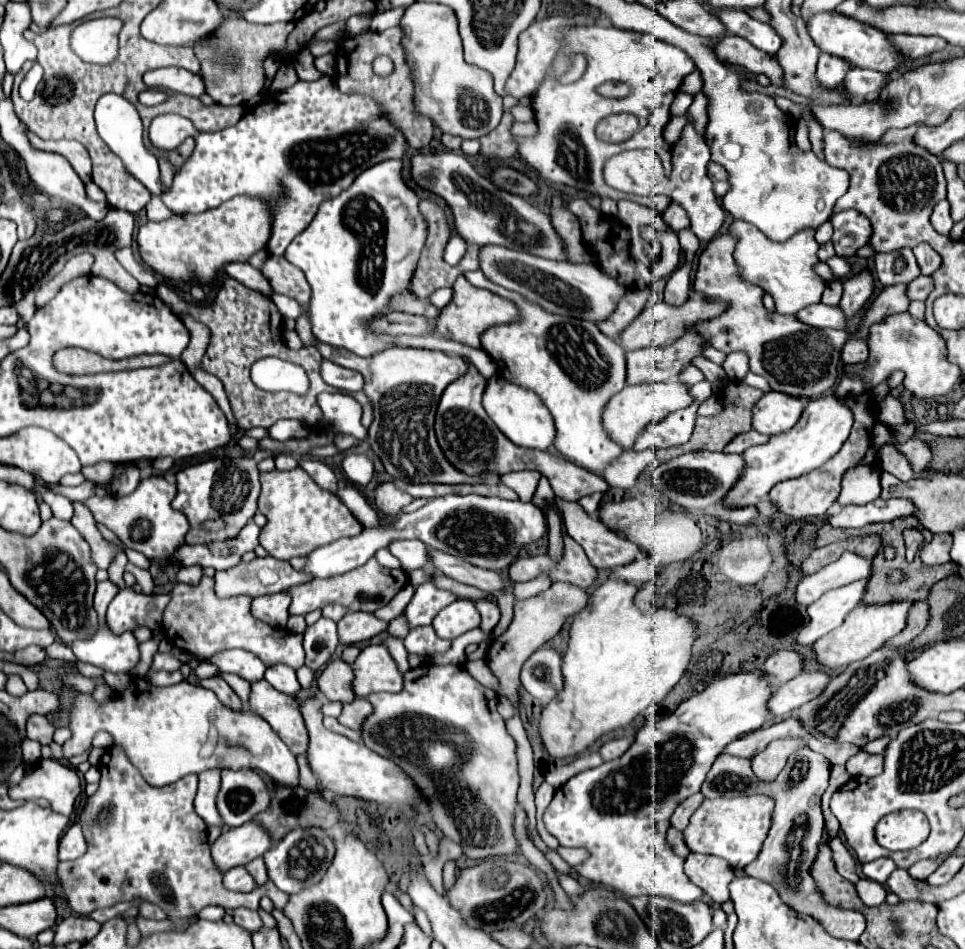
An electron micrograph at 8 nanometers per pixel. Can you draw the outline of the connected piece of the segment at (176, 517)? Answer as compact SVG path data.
M152 475L140 481L138 489L126 497L90 497L84 505L92 511L96 523L104 523L110 531L114 531L126 547L144 553L148 559L168 561L168 557L184 545L184 535L190 529L186 515L172 509L170 503L174 497L176 485L168 483L160 475Z

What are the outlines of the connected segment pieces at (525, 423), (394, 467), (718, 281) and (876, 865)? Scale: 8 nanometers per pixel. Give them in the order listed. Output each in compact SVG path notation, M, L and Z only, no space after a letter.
M488 379L488 387L484 393L484 409L490 415L490 419L496 423L496 427L516 445L528 447L528 449L540 449L548 451L554 447L554 421L550 417L550 411L546 405L536 397L536 393L522 389L518 385L512 385L504 379Z
M316 343L316 349L324 359L364 375L364 393L374 403L374 423L368 429L368 443L382 459L390 477L404 483L480 483L478 477L458 473L446 461L434 437L438 401L452 381L466 375L466 359L414 347L390 347L366 359L326 343Z
M730 233L718 235L700 255L700 267L696 271L694 289L714 297L716 301L724 301L730 307L716 317L714 321L706 321L698 325L698 331L704 337L710 337L710 343L718 351L734 353L744 351L750 359L750 371L762 375L772 391L780 391L798 399L816 399L830 393L838 381L838 365L840 365L840 347L844 347L850 339L868 337L870 325L884 321L894 313L904 313L908 309L908 297L904 295L906 285L890 285L884 287L882 293L870 305L864 325L854 333L846 333L842 329L814 329L796 319L796 315L780 315L772 313L762 305L762 289L758 285L746 283L744 277L738 275L738 265L734 261L736 237Z
M876 859L872 863L864 863L862 865L862 873L878 883L886 883L886 879L890 877L890 873L896 869L896 863L886 863L886 859Z

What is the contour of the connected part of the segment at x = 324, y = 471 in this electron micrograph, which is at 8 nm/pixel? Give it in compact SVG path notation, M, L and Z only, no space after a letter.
M304 457L300 459L300 467L314 479L314 483L320 487L320 489L326 489L330 493L336 493L336 477L332 473L332 469L328 465L324 465L322 461L318 459L312 459L312 457Z

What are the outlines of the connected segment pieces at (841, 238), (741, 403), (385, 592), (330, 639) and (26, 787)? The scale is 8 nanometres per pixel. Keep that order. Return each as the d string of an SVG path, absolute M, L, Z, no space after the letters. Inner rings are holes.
M848 209L848 211L832 215L830 221L834 225L832 243L836 249L836 255L854 257L860 247L868 245L872 225L870 225L868 217L864 217L862 213Z
M740 381L726 385L724 389L720 389L720 399L724 403L724 411L714 417L698 417L690 441L684 445L678 445L678 447L670 447L670 449L658 449L656 451L658 461L670 461L672 457L680 457L682 453L688 453L688 451L704 451L704 449L706 451L722 451L736 435L752 429L752 407L760 397L762 397L762 391L746 387Z
M372 557L366 565L340 575L340 577L330 577L330 579L313 579L310 582L296 585L286 589L284 593L292 597L292 615L308 615L316 609L324 609L330 603L338 603L346 607L348 611L370 611L374 613L376 609L384 607L400 589L402 583L408 583L408 577L402 575L402 569L386 569L382 567L376 557Z
M320 617L312 627L304 633L304 651L306 651L306 667L312 671L320 671L324 665L330 663L338 647L338 627L332 619Z
M42 758L34 767L34 773L24 777L22 783L12 789L14 799L46 799L50 809L62 815L73 813L74 801L78 795L80 779L76 771L50 758Z

